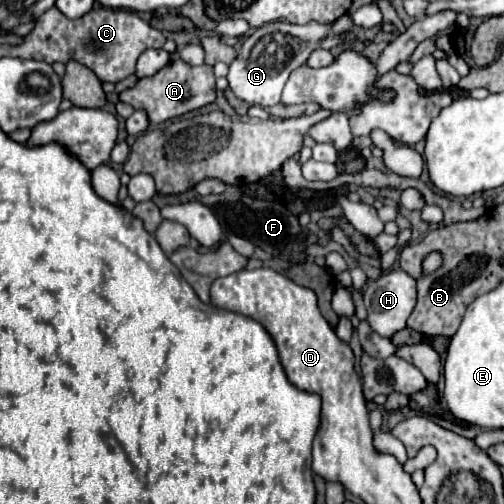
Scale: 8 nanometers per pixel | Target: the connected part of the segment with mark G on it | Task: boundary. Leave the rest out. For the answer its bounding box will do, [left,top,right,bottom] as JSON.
[227,14,353,108]

